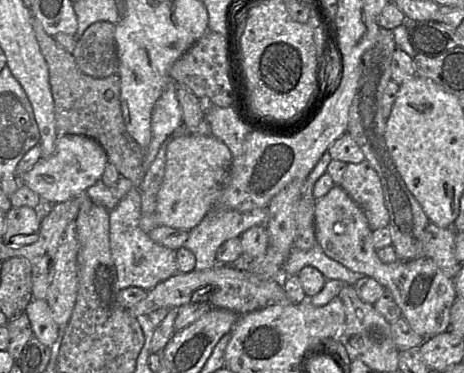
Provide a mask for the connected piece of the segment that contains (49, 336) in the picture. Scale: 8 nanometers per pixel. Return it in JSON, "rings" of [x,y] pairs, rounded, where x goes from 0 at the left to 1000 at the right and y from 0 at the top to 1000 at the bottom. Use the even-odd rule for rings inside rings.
{"rings":[[[71,802],[56,823],[54,842],[63,853],[71,903],[93,925],[108,930],[129,898],[129,879],[116,861],[112,834],[95,804]]]}

